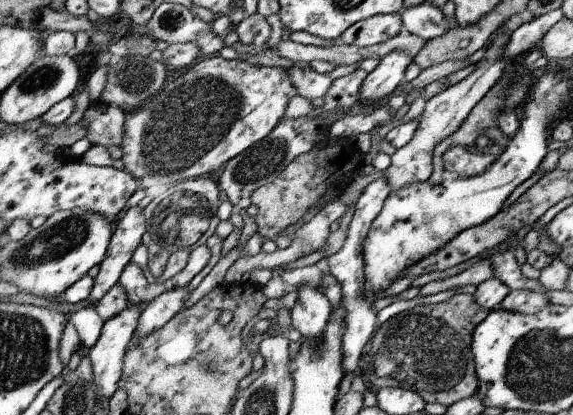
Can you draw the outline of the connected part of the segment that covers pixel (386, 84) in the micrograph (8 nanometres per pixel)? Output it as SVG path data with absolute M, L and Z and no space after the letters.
M397 50L389 52L364 79L358 101L376 104L385 99L405 81L405 69L411 62L413 58L405 52Z

